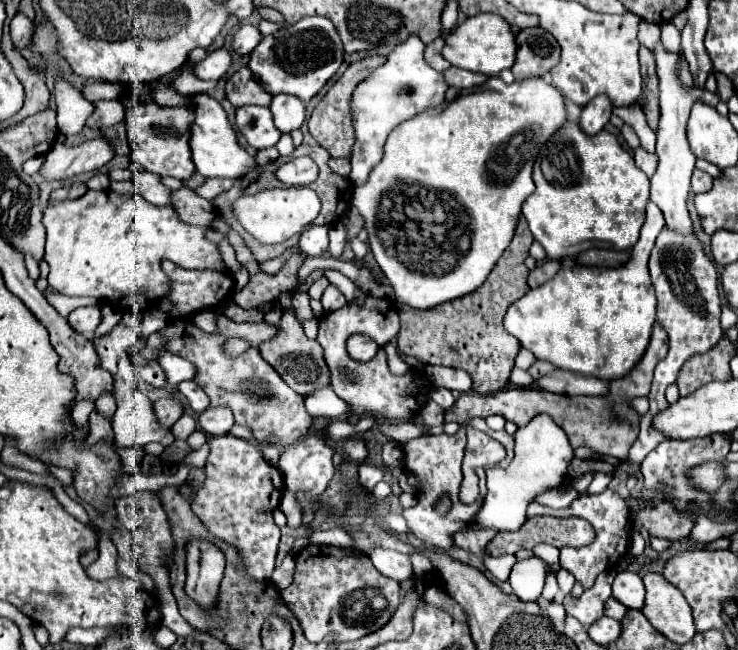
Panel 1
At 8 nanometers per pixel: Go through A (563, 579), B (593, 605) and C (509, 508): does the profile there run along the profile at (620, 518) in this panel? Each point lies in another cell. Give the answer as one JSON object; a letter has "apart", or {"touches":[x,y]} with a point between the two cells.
{"A":{"touches":[569,573]},"B":{"touches":[598,575]},"C":{"touches":[527,508]}}

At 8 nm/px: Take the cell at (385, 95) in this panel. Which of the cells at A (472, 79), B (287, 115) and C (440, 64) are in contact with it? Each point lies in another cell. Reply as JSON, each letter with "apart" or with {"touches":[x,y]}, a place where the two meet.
{"A":{"touches":[444,80]},"B":"apart","C":{"touches":[428,63]}}

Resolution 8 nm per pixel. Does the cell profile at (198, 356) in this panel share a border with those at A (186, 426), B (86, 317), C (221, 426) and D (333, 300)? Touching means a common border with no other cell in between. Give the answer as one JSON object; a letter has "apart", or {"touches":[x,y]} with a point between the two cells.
{"A":"apart","B":"apart","C":{"touches":[229,409]},"D":"apart"}

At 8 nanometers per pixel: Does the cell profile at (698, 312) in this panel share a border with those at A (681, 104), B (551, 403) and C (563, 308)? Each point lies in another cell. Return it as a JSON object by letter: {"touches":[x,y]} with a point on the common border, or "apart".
{"A":{"touches":[677,230]},"B":{"touches":[660,359]},"C":{"touches":[650,275]}}

